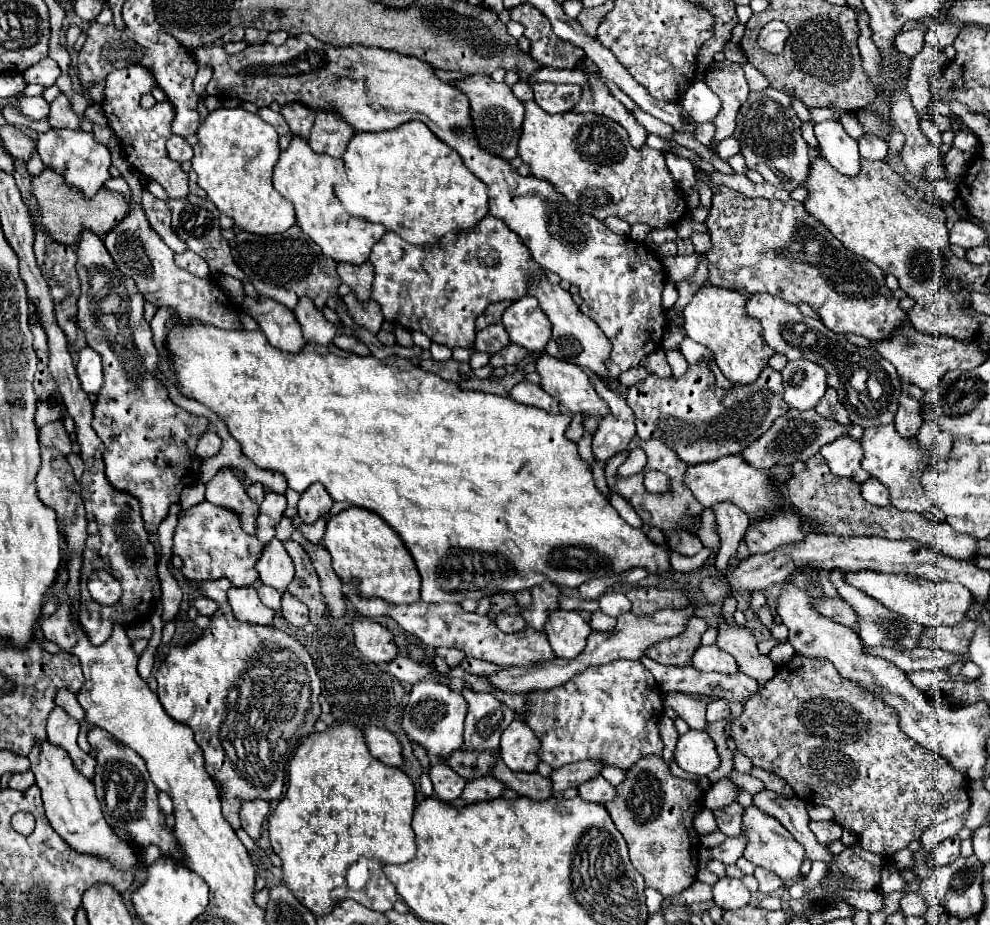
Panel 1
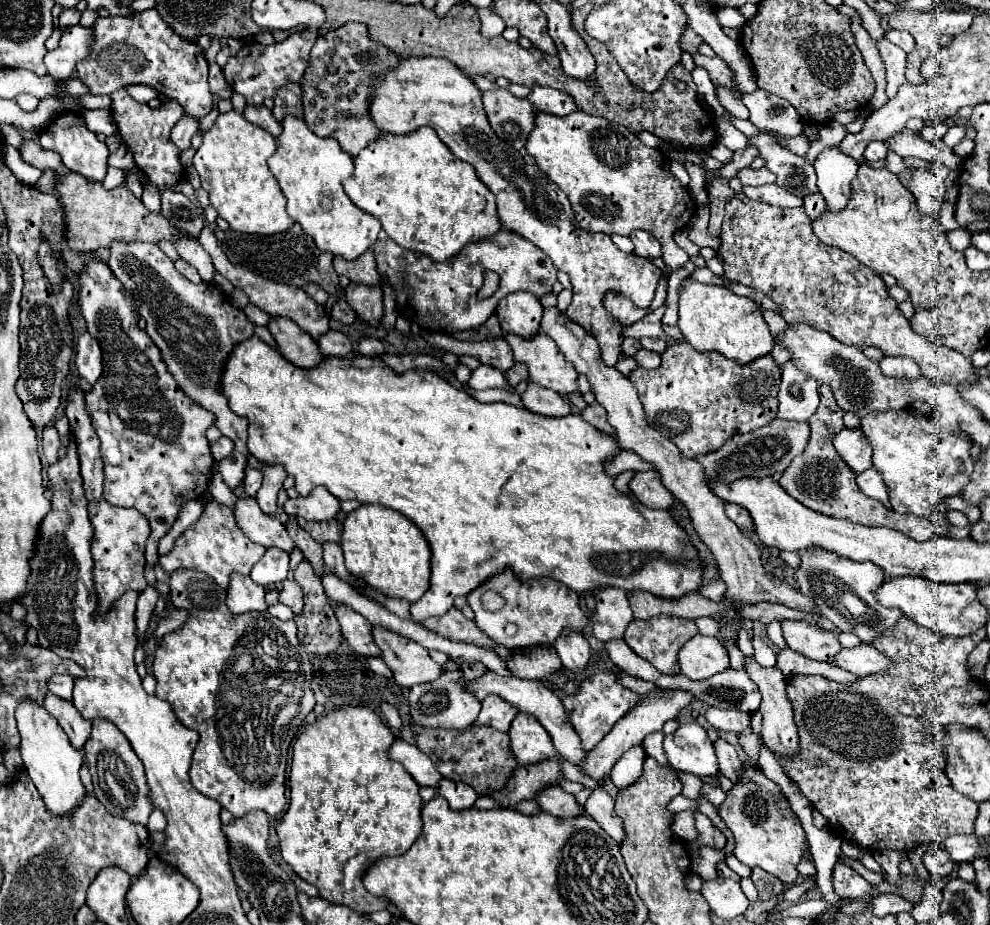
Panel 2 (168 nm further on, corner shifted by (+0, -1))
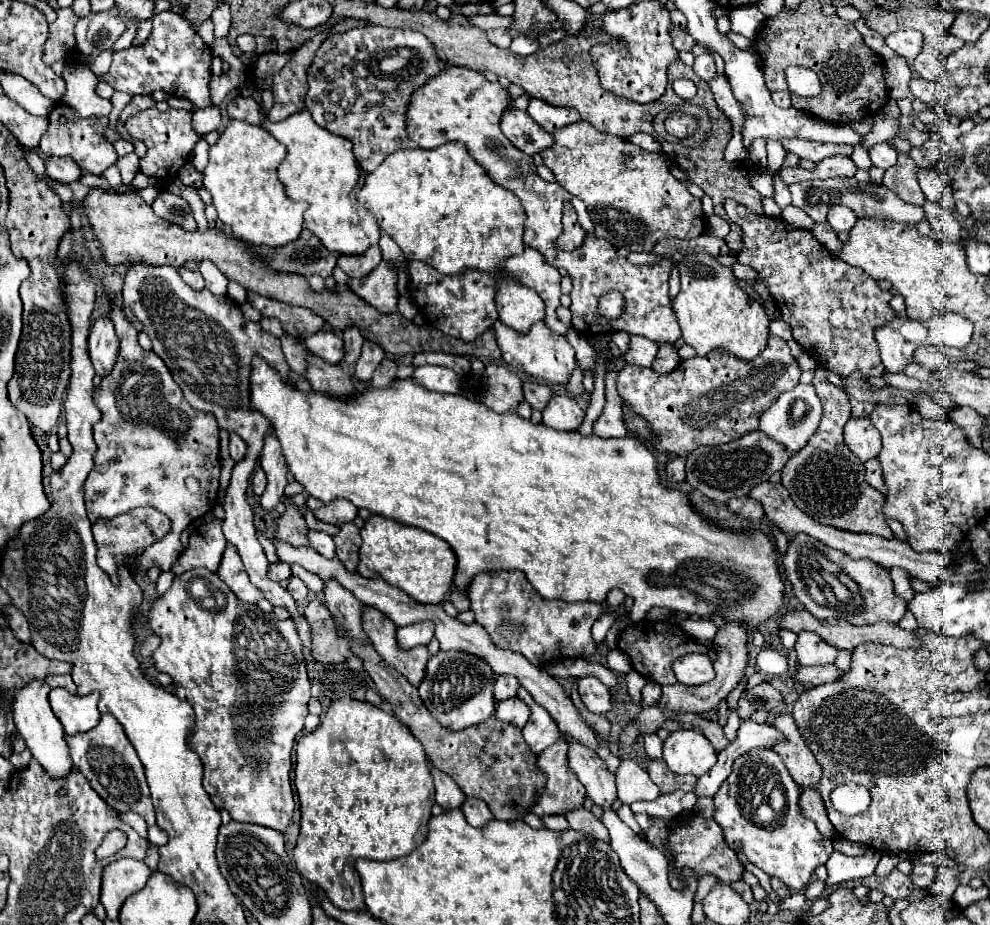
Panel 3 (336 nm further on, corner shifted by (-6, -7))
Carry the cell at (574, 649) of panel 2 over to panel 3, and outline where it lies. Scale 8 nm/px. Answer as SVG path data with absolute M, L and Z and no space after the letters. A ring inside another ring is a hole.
M594 676L578 678L578 694L586 708L594 714L606 714L608 710L612 710L610 690Z

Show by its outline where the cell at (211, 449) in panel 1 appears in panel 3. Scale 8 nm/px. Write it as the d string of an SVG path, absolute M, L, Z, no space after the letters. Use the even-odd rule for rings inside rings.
M232 434L232 436L230 436L228 452L230 452L230 458L236 460L236 462L238 462L240 458L244 458L244 454L246 454L246 446L244 446L244 440L242 440L238 434Z

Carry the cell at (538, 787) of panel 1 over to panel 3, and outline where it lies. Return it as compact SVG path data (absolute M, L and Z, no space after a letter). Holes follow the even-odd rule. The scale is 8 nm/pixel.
M584 806L568 810L564 816L566 816L566 820L568 820L568 824L570 824L572 830L580 830L584 834L590 834L594 838L600 838L600 840L608 842L608 830L606 830L606 826L590 810L586 810Z

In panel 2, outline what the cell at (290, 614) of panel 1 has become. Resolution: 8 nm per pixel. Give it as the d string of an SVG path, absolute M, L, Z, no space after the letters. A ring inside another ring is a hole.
M282 580L282 592L280 592L280 602L290 606L296 614L302 612L302 588L298 586L296 580Z

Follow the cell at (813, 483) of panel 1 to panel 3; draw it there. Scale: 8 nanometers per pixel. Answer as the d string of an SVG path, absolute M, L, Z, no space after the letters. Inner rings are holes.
M818 368L812 382L824 406L820 426L812 434L808 444L788 460L788 466L784 466L782 484L790 492L794 504L822 524L850 532L868 532L884 538L894 538L894 532L888 528L882 512L886 496L866 482L864 464L856 458L856 454L848 450L842 438L844 424L850 418L850 400L842 388L824 380L826 374L826 370Z

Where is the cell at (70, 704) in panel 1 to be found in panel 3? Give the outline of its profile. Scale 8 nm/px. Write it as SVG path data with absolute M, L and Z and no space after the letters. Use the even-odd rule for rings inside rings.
M62 674L62 676L48 676L46 678L48 686L50 688L64 688L68 690L70 694L76 694L76 684L72 682L72 676L70 674Z

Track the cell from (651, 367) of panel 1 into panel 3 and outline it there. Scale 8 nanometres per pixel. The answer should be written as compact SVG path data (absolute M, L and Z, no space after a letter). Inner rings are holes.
M632 336L630 338L630 350L626 352L624 360L628 364L636 364L636 366L652 366L652 362L656 360L658 354L658 344L648 340L646 336Z

